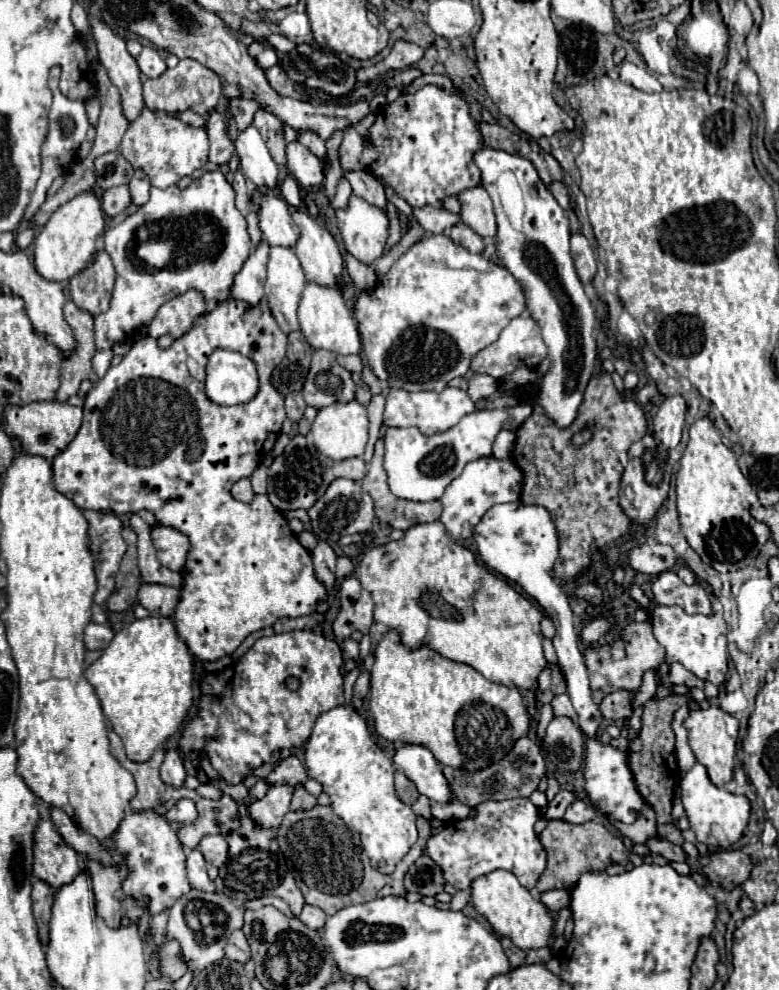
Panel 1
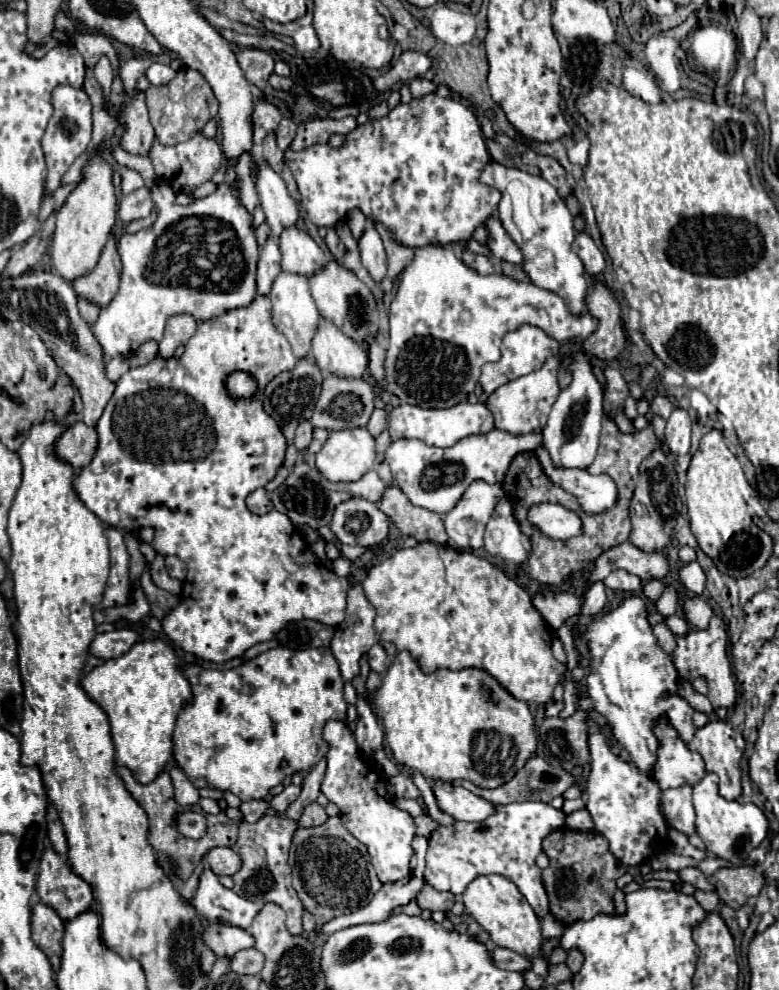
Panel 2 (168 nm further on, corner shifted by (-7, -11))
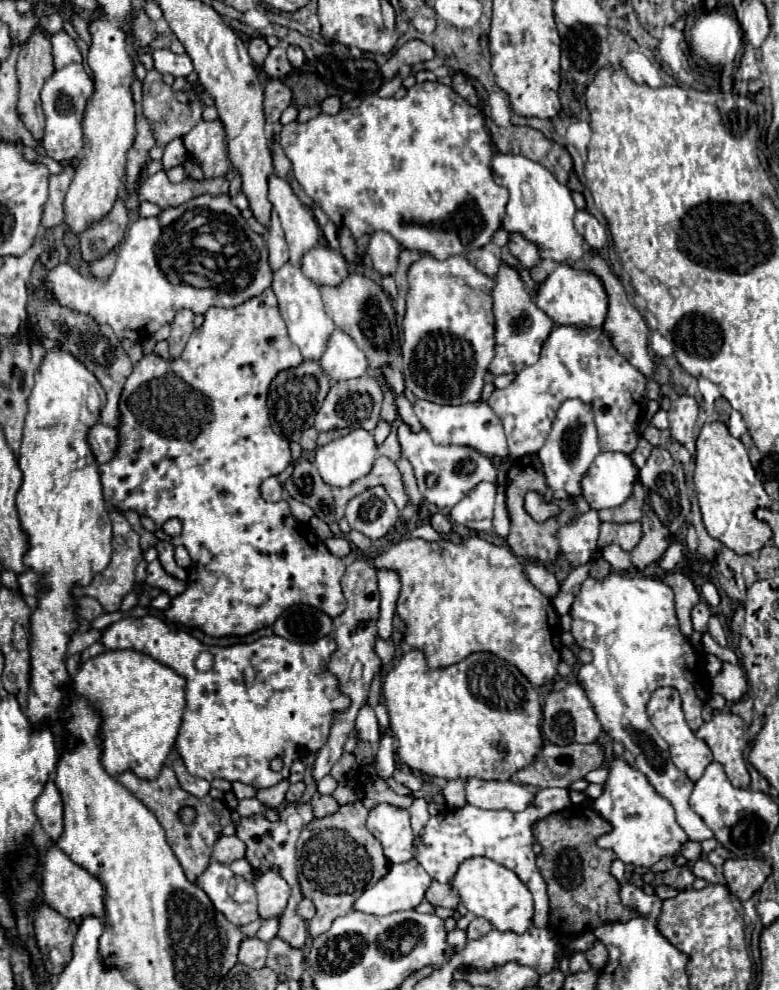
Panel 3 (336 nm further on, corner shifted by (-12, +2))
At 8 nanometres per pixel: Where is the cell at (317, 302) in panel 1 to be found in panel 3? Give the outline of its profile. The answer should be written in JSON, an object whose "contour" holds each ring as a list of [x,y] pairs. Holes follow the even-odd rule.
{"contour":[[[335,330],[321,358],[321,368],[333,382],[359,378],[367,372],[367,358],[357,344],[341,330]]]}

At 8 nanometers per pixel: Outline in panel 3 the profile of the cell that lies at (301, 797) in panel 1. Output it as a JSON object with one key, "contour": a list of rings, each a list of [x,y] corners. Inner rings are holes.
{"contour":[[[319,792],[311,798],[311,806],[313,806],[315,818],[323,818],[323,816],[335,814],[335,812],[339,810],[339,804],[335,802],[333,796],[323,796],[323,794],[319,794]]]}

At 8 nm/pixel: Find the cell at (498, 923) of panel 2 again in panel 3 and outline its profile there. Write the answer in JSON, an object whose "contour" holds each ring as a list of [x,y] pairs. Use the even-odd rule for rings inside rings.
{"contour":[[[483,856],[467,858],[467,860],[463,860],[463,864],[459,864],[459,868],[451,880],[451,886],[455,888],[463,906],[471,914],[483,916],[497,930],[503,930],[503,932],[511,930],[511,932],[523,934],[531,926],[531,918],[533,918],[531,892],[509,868],[497,864],[489,858],[483,858]]]}

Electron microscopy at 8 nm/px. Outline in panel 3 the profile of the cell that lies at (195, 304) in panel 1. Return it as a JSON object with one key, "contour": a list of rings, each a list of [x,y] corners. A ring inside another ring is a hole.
{"contour":[[[179,310],[173,324],[171,324],[171,336],[167,338],[169,342],[169,354],[171,358],[179,358],[179,354],[183,352],[193,328],[193,312],[191,310]]]}

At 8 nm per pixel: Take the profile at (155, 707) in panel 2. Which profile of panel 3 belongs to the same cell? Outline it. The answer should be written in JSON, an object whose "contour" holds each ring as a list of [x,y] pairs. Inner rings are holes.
{"contour":[[[107,650],[99,656],[89,658],[81,666],[81,670],[71,680],[71,688],[81,700],[87,700],[87,704],[95,708],[101,716],[101,764],[107,774],[115,778],[123,772],[133,772],[143,780],[155,780],[171,746],[177,740],[185,710],[185,680],[175,670],[159,664],[143,652]]]}

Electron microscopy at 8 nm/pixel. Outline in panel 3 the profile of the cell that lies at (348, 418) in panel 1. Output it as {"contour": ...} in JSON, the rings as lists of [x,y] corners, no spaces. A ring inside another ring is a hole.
{"contour":[[[355,428],[347,436],[315,450],[315,466],[321,478],[333,488],[345,488],[367,476],[375,458],[375,440],[363,428]]]}

